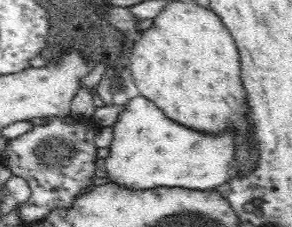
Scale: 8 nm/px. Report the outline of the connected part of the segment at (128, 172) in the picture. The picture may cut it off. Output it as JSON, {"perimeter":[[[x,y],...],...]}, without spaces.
{"perimeter":[[[140,95],[132,98],[132,100],[128,100],[128,102],[126,102],[126,106],[120,110],[120,114],[118,114],[118,118],[116,118],[114,126],[112,126],[112,144],[110,144],[110,148],[106,150],[106,156],[102,156],[100,166],[104,168],[106,176],[112,180],[113,184],[118,184],[118,186],[130,188],[132,190],[150,189],[159,186],[180,187],[192,190],[222,190],[223,187],[226,186],[227,182],[234,176],[234,173],[231,173],[231,170],[233,170],[233,166],[231,166],[231,164],[234,159],[235,141],[234,137],[231,136],[231,133],[222,133],[215,137],[186,128],[186,126],[179,125],[177,122],[164,117],[163,113],[160,112],[158,108],[155,108],[154,104],[146,100],[146,98],[142,98],[142,95]]]}

